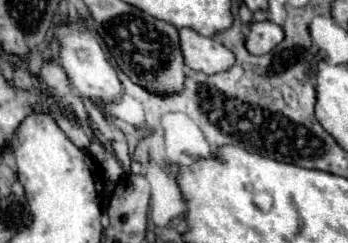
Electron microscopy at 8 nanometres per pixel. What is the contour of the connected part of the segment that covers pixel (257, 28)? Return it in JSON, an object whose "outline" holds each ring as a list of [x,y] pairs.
{"outline":[[[252,20],[244,38],[244,46],[250,54],[266,54],[272,48],[276,48],[282,42],[282,38],[284,38],[284,30],[278,24],[270,20],[262,20],[262,22]]]}

